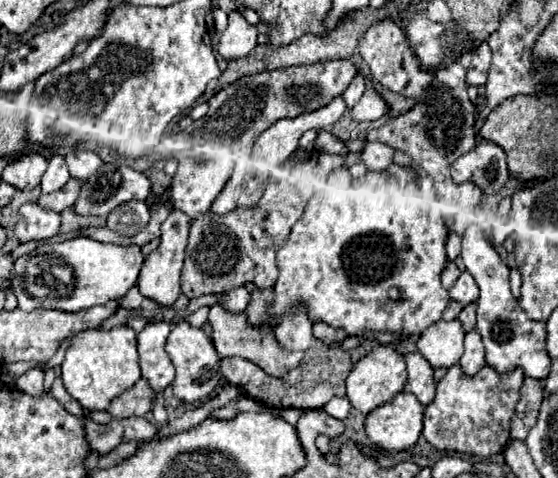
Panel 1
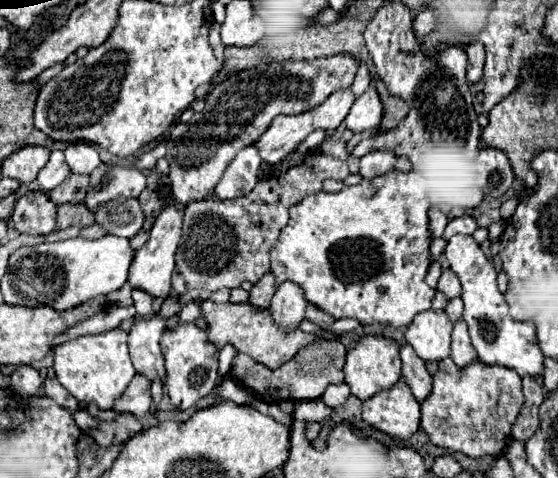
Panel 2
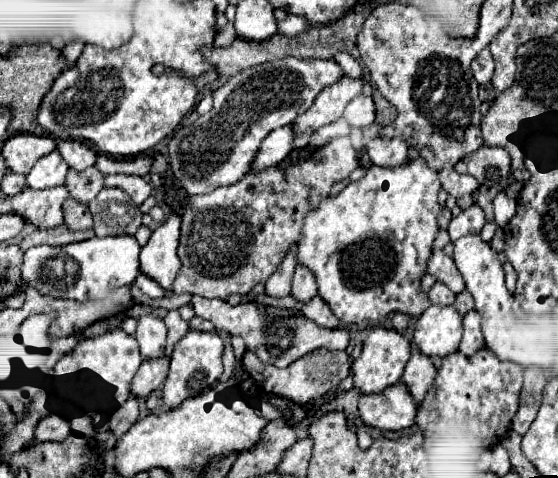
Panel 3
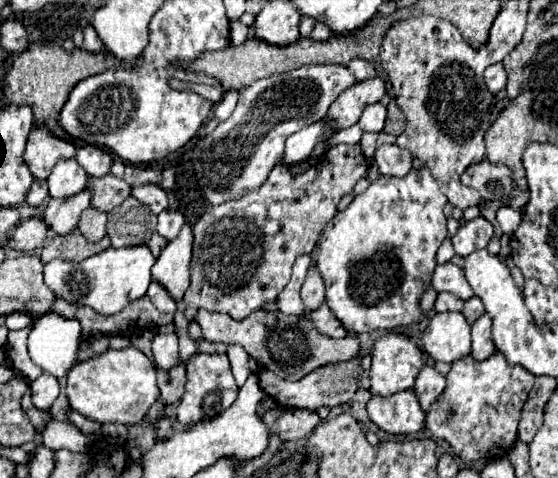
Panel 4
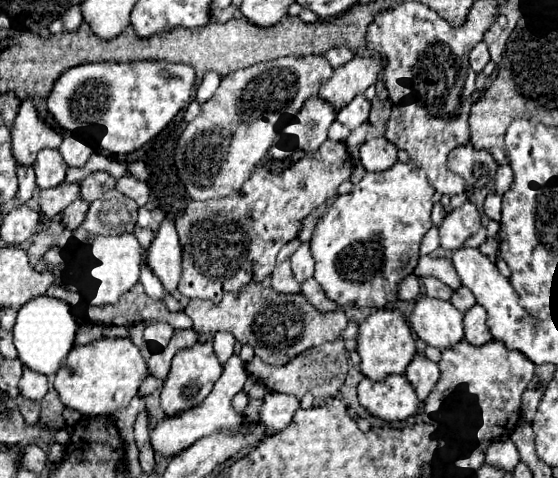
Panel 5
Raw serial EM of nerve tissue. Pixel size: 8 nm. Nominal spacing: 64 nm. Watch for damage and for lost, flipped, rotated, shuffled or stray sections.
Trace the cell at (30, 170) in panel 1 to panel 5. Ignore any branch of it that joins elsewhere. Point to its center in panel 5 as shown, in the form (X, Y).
(29, 134)

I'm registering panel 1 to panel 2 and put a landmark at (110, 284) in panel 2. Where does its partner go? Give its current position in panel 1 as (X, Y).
(121, 285)

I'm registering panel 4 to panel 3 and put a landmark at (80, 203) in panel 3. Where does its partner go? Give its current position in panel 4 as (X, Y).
(98, 215)

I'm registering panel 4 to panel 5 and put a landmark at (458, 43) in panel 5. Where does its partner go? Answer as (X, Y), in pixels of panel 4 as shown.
(476, 60)

